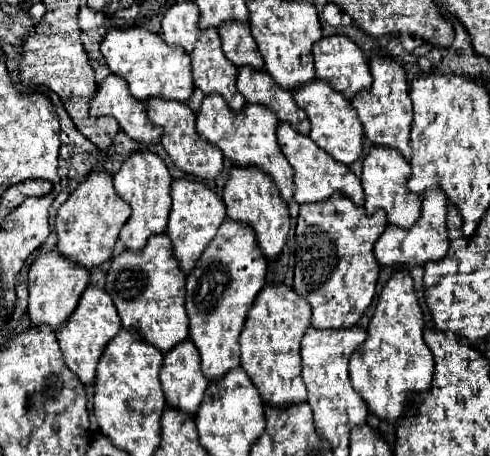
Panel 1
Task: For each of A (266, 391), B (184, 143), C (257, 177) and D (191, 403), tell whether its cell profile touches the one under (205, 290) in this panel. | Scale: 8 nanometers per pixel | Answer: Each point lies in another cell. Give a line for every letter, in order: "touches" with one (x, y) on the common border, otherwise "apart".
A: touches (244, 324)
B: apart
C: touches (253, 236)
D: touches (200, 360)

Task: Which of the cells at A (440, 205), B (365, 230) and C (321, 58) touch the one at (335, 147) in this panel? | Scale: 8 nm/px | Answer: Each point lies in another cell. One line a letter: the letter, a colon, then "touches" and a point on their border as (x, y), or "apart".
A: apart
B: apart
C: touches (332, 88)

